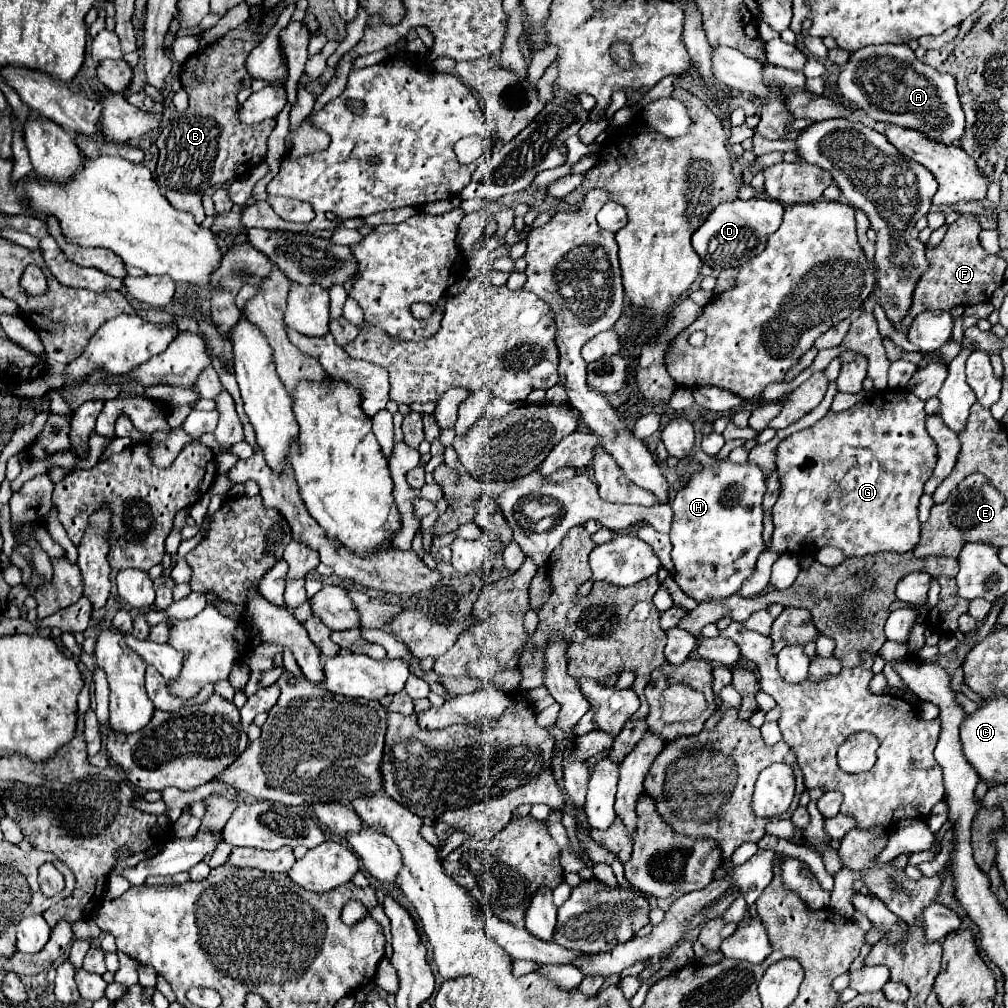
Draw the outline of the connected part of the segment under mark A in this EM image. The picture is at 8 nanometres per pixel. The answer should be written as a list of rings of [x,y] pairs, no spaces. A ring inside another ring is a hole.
[[[889,43],[869,45],[869,47],[861,47],[861,49],[853,51],[849,55],[845,69],[839,73],[837,87],[839,87],[841,95],[853,107],[863,109],[875,121],[917,129],[917,131],[925,133],[927,137],[931,137],[939,143],[945,143],[945,145],[959,145],[959,139],[961,139],[963,129],[965,129],[965,117],[963,117],[963,109],[961,109],[959,97],[957,97],[953,75],[937,73],[933,67],[921,63],[907,43],[901,43],[901,45],[889,45]]]

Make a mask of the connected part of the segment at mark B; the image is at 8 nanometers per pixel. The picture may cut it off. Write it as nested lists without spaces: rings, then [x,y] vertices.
[[[259,3],[251,7],[249,13],[249,25],[243,23],[227,31],[215,43],[199,49],[179,71],[179,81],[189,95],[189,107],[165,125],[157,139],[159,163],[155,173],[161,191],[173,189],[183,193],[203,193],[207,187],[239,179],[265,159],[267,137],[275,127],[275,119],[263,121],[261,125],[241,125],[241,121],[237,121],[237,93],[253,81],[245,69],[245,59],[263,39],[259,25],[267,9]]]

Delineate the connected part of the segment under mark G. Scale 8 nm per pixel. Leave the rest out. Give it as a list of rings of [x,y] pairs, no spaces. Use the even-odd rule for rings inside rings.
[[[903,389],[903,395],[895,395],[895,403],[859,403],[847,411],[841,413],[833,413],[829,411],[823,419],[819,419],[813,427],[803,429],[799,433],[789,435],[787,439],[783,439],[775,451],[775,463],[777,463],[777,473],[779,473],[779,483],[781,483],[781,493],[779,499],[773,507],[773,537],[771,537],[771,551],[777,553],[799,553],[799,557],[811,557],[815,553],[815,549],[823,549],[825,545],[833,545],[837,549],[841,549],[847,557],[863,557],[869,553],[879,553],[879,551],[897,551],[897,553],[905,553],[911,551],[917,543],[919,543],[919,497],[923,495],[923,485],[925,481],[931,477],[933,469],[935,469],[935,461],[937,461],[937,445],[935,441],[929,437],[927,429],[925,429],[925,409],[923,409],[923,401],[919,397],[915,397],[911,391]]]

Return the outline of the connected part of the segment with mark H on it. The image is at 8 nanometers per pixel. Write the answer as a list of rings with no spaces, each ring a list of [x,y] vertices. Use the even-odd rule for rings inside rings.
[[[729,459],[719,461],[719,465],[705,467],[695,473],[689,483],[677,493],[671,507],[675,511],[671,525],[671,543],[673,543],[673,563],[677,569],[677,585],[695,601],[711,601],[735,595],[743,581],[755,571],[755,563],[763,547],[763,501],[765,477],[757,465],[743,463],[733,465]]]

